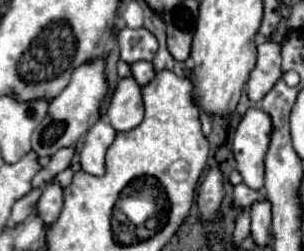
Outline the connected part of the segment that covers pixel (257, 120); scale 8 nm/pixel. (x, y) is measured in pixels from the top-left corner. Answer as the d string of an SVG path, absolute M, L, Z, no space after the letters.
M251 107L235 131L233 157L243 183L251 189L263 189L263 163L269 147L269 133L271 117L259 107Z

